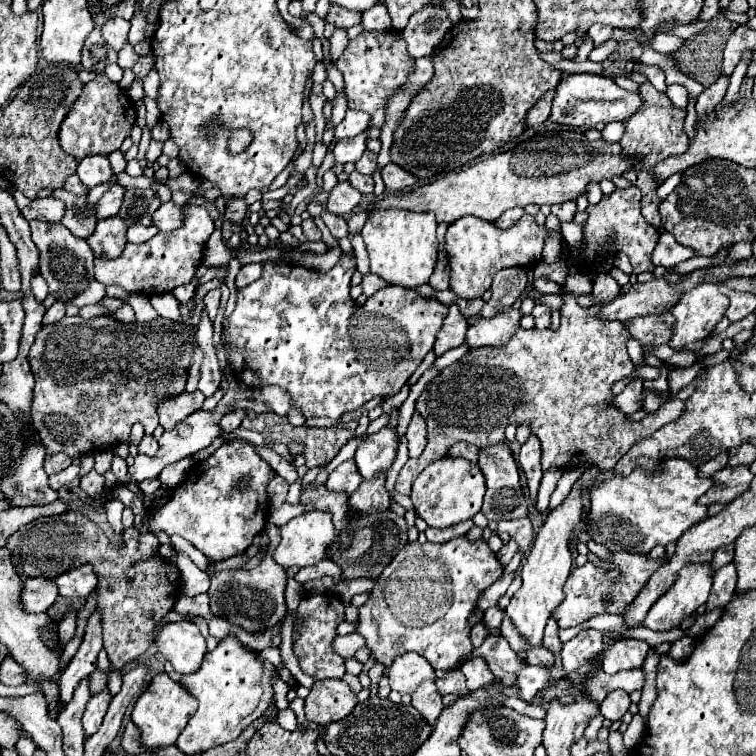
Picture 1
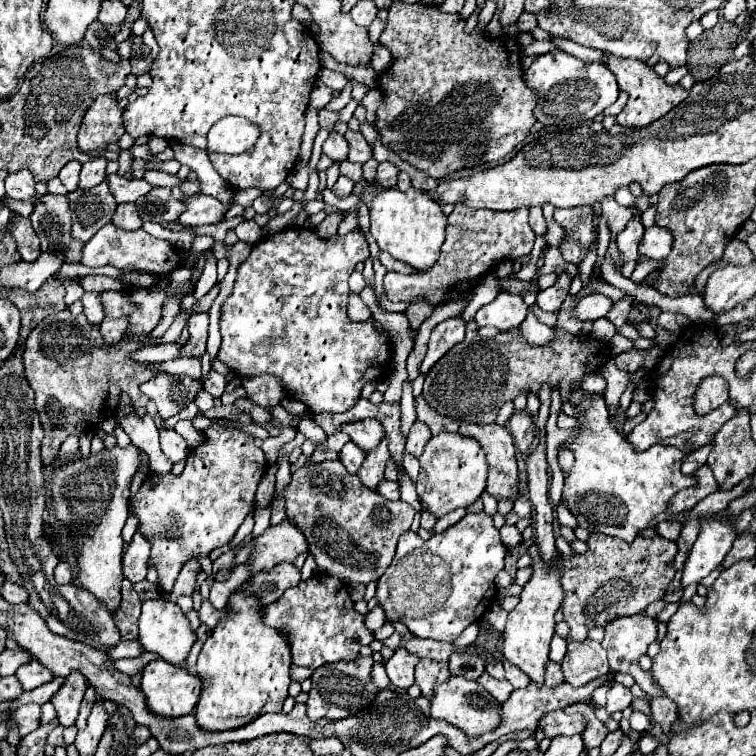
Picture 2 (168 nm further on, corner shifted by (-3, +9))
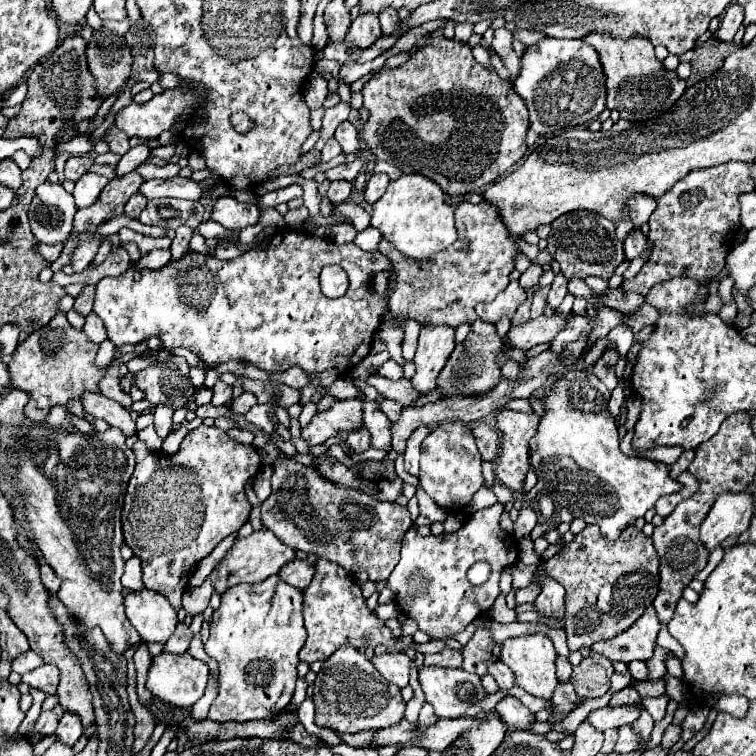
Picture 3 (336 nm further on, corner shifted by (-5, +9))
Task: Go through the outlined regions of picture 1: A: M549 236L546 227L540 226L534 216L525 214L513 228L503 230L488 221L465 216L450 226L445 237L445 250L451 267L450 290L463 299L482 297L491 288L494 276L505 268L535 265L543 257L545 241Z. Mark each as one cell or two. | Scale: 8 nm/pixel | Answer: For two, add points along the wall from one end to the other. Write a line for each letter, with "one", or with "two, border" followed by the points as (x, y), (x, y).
A: one

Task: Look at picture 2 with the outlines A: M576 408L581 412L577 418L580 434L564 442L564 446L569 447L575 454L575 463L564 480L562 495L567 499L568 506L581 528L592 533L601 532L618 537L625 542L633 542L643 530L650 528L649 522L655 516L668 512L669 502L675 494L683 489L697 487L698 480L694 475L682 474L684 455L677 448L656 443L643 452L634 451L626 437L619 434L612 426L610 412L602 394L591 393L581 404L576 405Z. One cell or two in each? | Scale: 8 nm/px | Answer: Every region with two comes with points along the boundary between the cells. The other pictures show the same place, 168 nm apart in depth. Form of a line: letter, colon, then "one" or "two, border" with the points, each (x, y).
A: one

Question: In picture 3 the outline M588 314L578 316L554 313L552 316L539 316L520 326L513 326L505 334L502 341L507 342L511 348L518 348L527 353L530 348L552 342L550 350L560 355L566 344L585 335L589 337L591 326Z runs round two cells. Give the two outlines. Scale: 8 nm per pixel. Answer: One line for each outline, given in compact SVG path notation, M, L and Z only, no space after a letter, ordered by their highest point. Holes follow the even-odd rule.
M557 313L552 316L539 316L520 326L511 327L502 341L507 342L511 348L518 348L527 353L537 344L552 342L564 327L567 319L568 315Z
M570 313L564 327L562 327L552 341L550 350L560 355L561 352L563 352L563 348L565 348L566 344L569 344L569 342L577 340L577 338L580 338L582 335L589 337L592 331L589 324L589 316L587 313L582 316Z

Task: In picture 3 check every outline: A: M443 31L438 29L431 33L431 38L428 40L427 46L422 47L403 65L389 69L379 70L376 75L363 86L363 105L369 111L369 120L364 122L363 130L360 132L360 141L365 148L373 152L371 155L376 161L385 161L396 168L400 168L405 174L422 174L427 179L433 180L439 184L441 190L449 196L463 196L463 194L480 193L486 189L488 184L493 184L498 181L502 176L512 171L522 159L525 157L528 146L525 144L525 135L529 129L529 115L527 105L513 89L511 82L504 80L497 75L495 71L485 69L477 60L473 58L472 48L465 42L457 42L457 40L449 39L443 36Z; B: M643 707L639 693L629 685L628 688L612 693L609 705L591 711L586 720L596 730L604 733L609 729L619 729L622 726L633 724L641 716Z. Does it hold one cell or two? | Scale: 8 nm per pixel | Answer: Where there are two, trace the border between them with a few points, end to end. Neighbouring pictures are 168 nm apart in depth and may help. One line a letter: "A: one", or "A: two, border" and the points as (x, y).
A: one
B: two, border (640, 699), (635, 703), (626, 705), (609, 705)

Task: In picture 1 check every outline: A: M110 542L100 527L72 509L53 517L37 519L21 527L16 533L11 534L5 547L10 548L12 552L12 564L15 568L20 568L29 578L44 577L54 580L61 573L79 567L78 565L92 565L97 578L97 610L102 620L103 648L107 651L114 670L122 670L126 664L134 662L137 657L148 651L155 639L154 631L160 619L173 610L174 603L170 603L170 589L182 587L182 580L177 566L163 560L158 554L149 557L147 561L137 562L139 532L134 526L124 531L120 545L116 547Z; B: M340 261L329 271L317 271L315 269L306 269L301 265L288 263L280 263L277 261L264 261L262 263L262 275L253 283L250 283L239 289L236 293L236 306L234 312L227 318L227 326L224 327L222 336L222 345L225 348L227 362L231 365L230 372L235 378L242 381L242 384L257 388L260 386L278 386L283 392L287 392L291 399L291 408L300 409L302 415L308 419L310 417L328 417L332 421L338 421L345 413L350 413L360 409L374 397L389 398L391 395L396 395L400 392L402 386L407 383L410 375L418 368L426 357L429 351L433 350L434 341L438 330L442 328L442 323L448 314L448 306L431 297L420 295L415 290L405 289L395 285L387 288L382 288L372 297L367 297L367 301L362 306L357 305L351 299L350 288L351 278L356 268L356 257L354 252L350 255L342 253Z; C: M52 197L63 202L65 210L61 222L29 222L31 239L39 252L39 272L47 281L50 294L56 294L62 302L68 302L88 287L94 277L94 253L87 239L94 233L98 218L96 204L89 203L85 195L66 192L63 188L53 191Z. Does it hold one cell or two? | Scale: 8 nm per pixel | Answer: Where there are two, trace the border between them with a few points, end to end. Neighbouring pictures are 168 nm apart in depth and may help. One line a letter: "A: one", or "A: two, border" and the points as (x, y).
A: one
B: one
C: two, border (60, 224), (63, 224), (72, 233), (78, 234), (86, 240)

